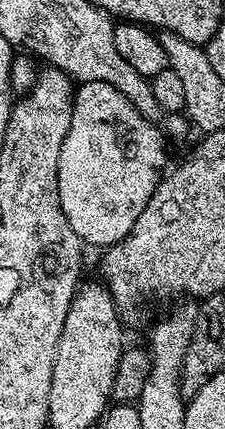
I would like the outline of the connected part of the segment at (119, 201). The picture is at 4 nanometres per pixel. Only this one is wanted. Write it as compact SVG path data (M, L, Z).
M104 81L81 84L75 90L73 104L72 121L58 158L60 209L64 209L64 217L68 225L72 225L72 233L76 233L83 244L90 246L91 243L97 249L105 249L119 243L130 232L132 225L136 225L136 217L144 213L144 205L148 205L152 193L162 182L166 143L162 140L163 132L158 132L155 124L144 118L132 101L124 97L124 93Z

